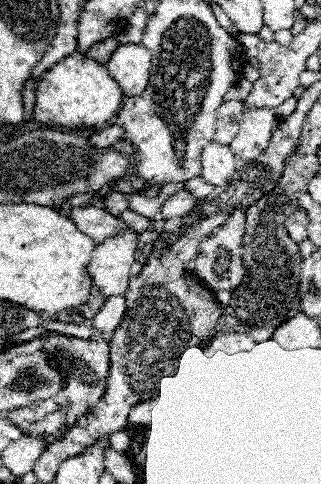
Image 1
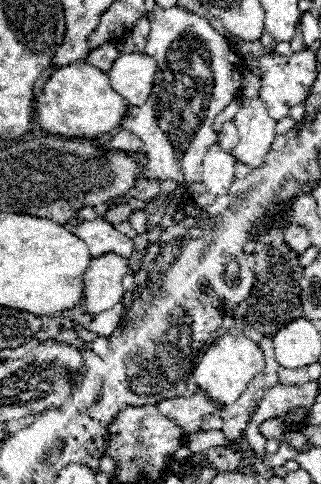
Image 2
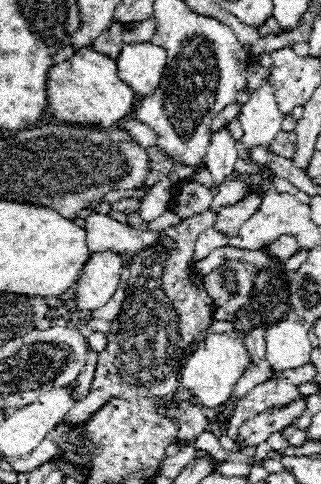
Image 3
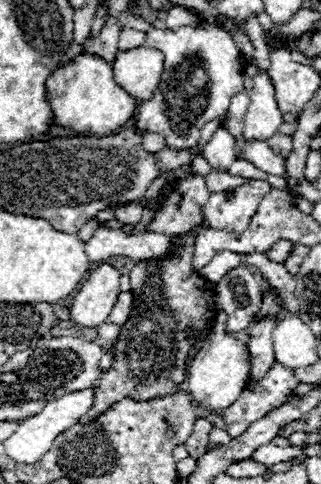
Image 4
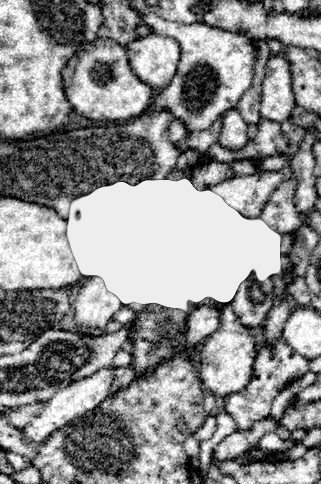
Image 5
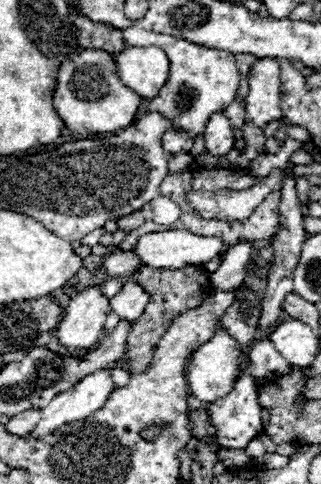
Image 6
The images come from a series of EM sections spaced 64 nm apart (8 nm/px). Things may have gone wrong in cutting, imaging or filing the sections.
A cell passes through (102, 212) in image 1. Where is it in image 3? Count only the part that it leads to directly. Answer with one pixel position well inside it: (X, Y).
(103, 233)

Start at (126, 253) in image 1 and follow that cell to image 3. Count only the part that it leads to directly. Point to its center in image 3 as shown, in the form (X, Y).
(102, 277)

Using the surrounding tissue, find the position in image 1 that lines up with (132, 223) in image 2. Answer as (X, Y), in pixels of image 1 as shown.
(134, 213)

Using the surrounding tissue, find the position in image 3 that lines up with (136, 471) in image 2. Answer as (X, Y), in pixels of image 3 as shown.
(122, 469)

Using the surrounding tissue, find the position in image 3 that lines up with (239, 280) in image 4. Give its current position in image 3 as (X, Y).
(236, 278)

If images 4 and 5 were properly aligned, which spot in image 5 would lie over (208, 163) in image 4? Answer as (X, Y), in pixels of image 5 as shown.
(221, 153)

